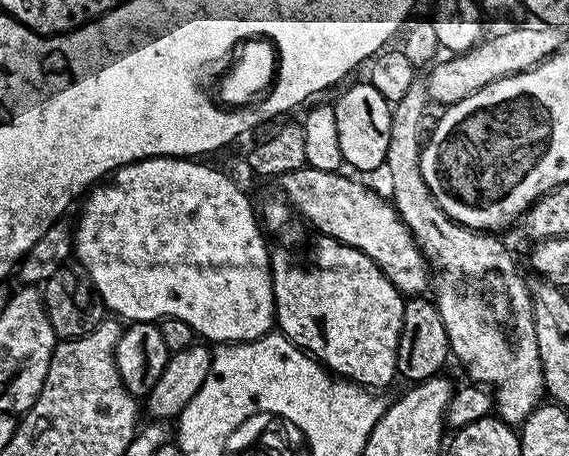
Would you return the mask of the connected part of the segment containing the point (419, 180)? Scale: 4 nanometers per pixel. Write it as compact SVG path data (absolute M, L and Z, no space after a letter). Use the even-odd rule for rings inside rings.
M414 78L411 82L411 87L407 89L407 94L403 94L403 98L399 98L397 104L392 105L393 113L391 114L391 146L387 146L387 158L385 159L383 168L384 171L389 171L389 184L393 187L393 196L391 195L391 203L397 209L397 213L401 216L401 221L405 223L411 230L413 241L417 243L417 248L424 254L425 259L435 275L431 280L431 292L435 297L435 303L439 314L443 318L443 326L447 326L447 338L449 339L449 350L454 361L465 367L465 372L469 375L468 379L478 386L488 386L495 397L495 412L501 421L505 424L520 426L525 423L531 413L536 410L538 404L542 403L543 397L546 395L545 379L543 378L543 370L541 369L541 359L539 358L539 342L535 342L535 314L533 313L533 299L529 293L529 286L526 277L520 276L517 273L517 264L513 261L513 256L509 253L509 248L500 239L497 234L488 232L477 232L473 228L463 226L459 222L455 222L448 216L435 202L435 198L431 194L431 190L427 190L427 184L423 182L423 174L421 173L421 150L423 147L423 137L421 134L421 122L427 115L427 109L430 107L429 91L425 85L424 79Z

